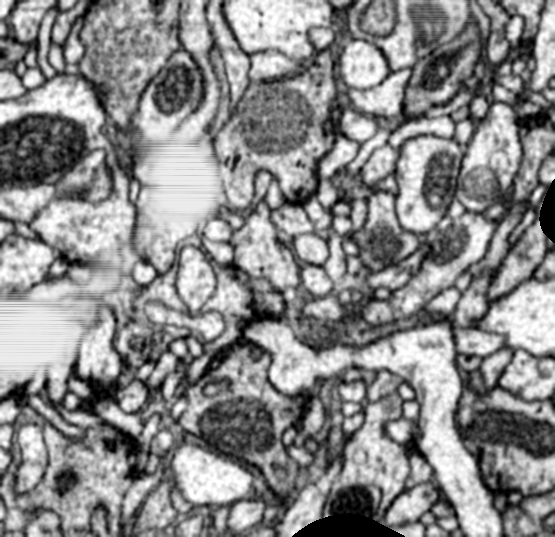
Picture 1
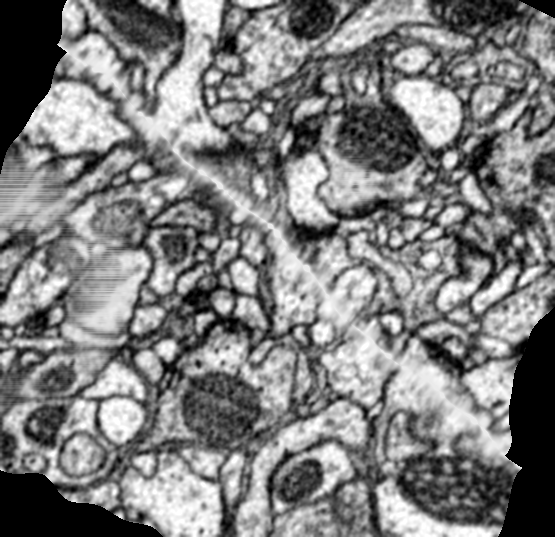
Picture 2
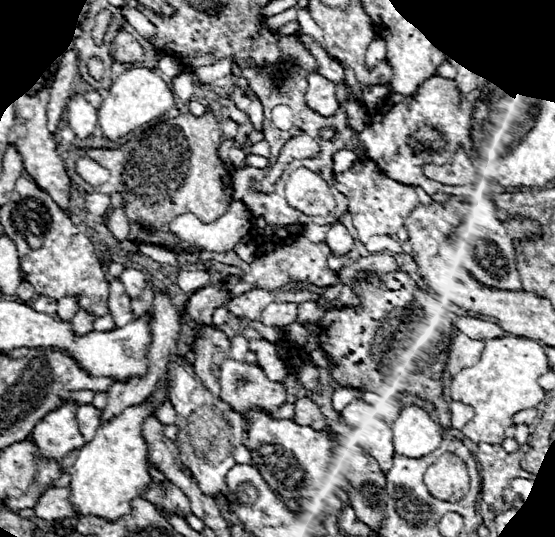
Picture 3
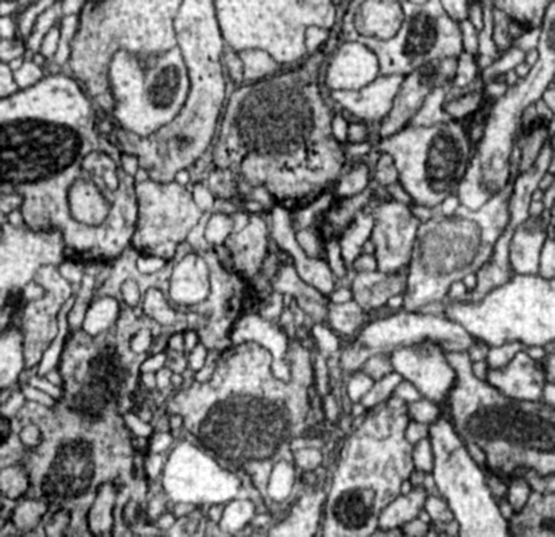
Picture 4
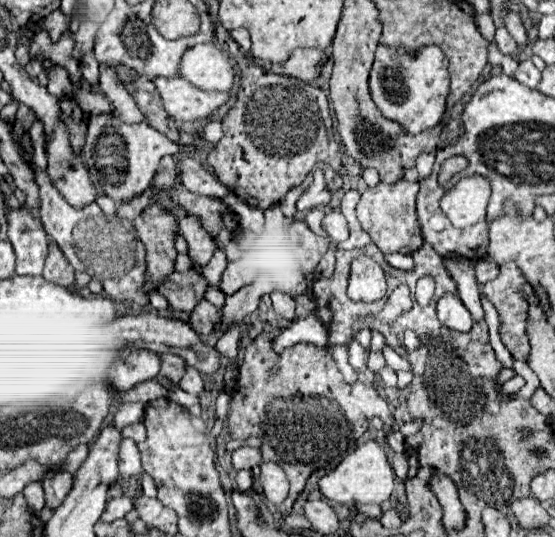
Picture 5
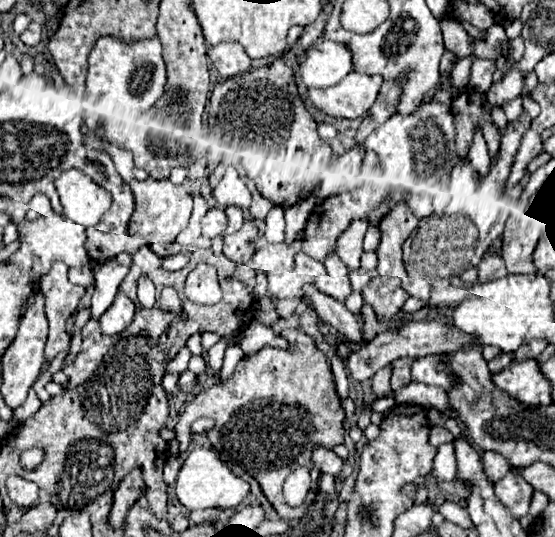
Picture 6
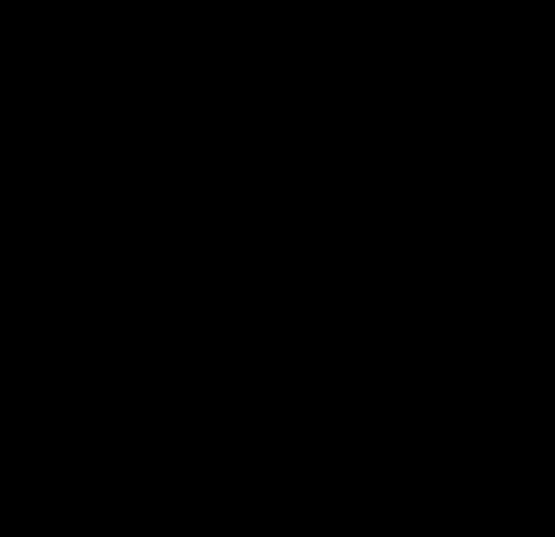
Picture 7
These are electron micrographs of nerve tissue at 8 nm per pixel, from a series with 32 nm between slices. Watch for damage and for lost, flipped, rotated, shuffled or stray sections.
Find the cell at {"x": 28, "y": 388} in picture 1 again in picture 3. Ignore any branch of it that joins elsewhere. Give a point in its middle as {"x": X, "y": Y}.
{"x": 308, "y": 27}

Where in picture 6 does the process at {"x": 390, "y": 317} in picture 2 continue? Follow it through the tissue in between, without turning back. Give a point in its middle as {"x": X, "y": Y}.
{"x": 175, "y": 263}

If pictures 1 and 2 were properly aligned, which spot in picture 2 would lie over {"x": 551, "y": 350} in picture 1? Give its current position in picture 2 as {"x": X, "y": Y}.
{"x": 74, "y": 78}

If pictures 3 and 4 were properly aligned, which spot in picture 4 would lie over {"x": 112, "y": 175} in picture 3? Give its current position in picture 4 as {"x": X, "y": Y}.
{"x": 274, "y": 459}

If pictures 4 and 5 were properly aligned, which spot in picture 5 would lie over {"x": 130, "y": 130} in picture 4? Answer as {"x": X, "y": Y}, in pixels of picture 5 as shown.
{"x": 424, "y": 130}

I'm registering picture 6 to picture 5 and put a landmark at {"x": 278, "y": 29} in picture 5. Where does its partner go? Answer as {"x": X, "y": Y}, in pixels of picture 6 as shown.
{"x": 260, "y": 24}

